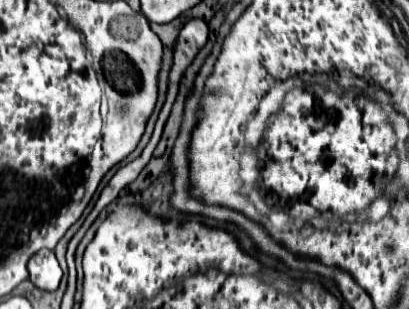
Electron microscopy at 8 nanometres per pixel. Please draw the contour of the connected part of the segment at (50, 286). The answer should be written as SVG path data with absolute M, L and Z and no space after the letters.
M40 249L34 253L28 261L28 271L30 271L30 281L44 291L56 291L62 279L62 269L54 257L52 251Z

